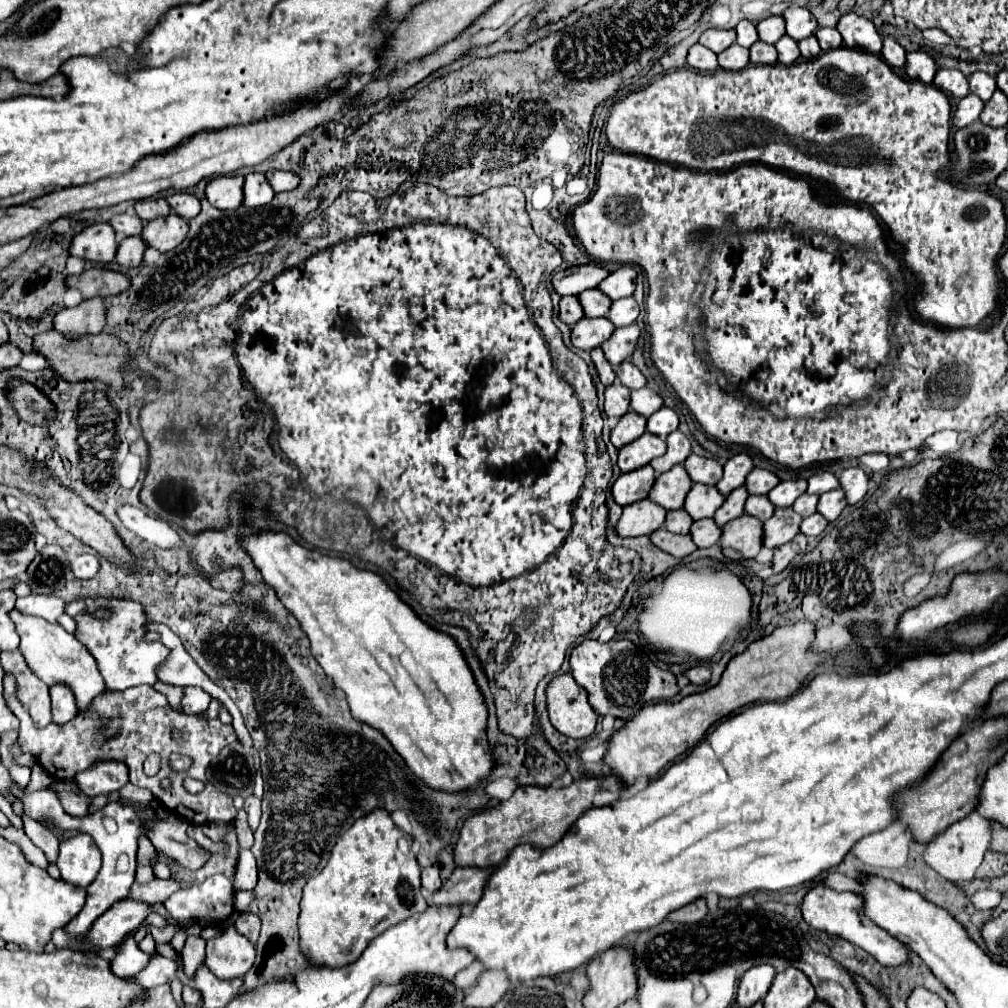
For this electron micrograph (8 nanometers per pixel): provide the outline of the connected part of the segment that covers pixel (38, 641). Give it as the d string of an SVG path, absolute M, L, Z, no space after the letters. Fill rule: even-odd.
M18 610L10 612L12 620L18 626L18 634L20 634L20 652L28 662L28 668L40 678L44 680L44 684L54 686L54 684L64 684L72 690L74 698L76 698L76 706L78 712L82 712L84 708L88 708L92 704L92 698L100 696L106 692L104 686L104 678L96 668L96 660L92 658L92 654L88 652L88 648L76 640L74 634L66 632L60 624L50 624L44 618L36 618L36 616L26 616Z

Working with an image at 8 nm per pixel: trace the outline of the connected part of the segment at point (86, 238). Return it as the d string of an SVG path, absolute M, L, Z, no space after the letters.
M92 224L72 238L70 256L90 262L112 262L116 256L116 236L110 224Z

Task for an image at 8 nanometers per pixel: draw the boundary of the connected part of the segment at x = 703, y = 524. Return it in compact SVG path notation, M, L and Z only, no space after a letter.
M712 518L696 520L690 528L690 538L698 548L710 548L710 546L718 544L720 536L722 536L720 528L716 526L716 522Z

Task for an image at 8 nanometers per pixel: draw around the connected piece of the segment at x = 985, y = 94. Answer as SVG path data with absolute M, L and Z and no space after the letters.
M974 72L972 76L968 76L968 84L970 84L970 92L976 94L984 102L988 102L996 90L994 76L990 76L986 72Z

